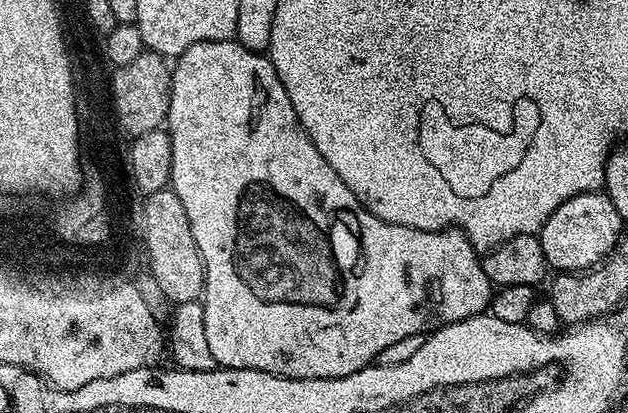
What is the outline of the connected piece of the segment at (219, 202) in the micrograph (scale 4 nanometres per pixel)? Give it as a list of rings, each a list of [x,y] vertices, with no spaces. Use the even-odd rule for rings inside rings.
[[[229,38],[197,43],[183,55],[177,56],[170,77],[168,134],[172,145],[169,186],[176,197],[180,197],[184,213],[188,213],[192,237],[196,237],[196,245],[206,267],[206,285],[200,302],[204,309],[204,333],[208,337],[208,349],[212,349],[212,357],[219,368],[267,371],[273,375],[283,375],[286,379],[339,379],[371,366],[377,360],[374,359],[377,355],[384,354],[389,347],[413,335],[421,336],[450,323],[471,319],[489,308],[492,284],[484,273],[479,252],[474,250],[466,233],[457,229],[412,229],[384,221],[369,211],[355,197],[352,189],[340,181],[336,169],[332,169],[324,157],[320,157],[320,149],[312,145],[308,133],[296,117],[296,109],[292,109],[292,101],[288,101],[288,93],[276,69],[265,54],[249,51],[243,43]]]

